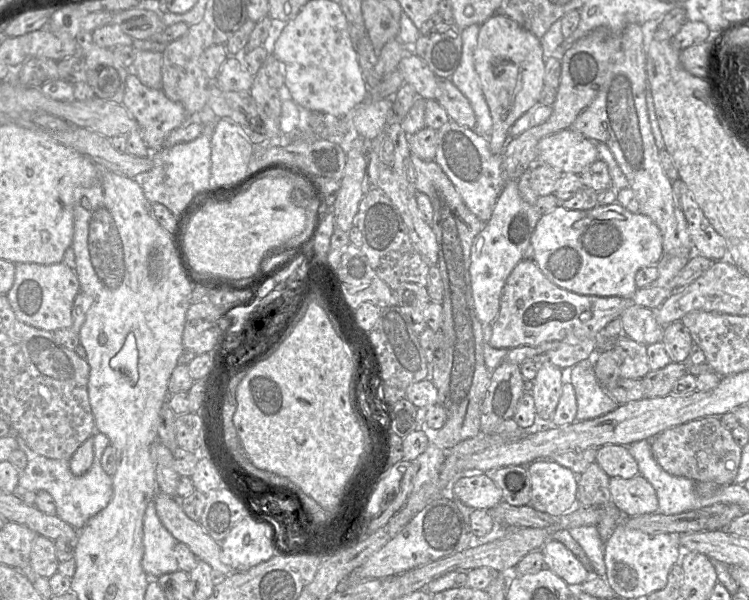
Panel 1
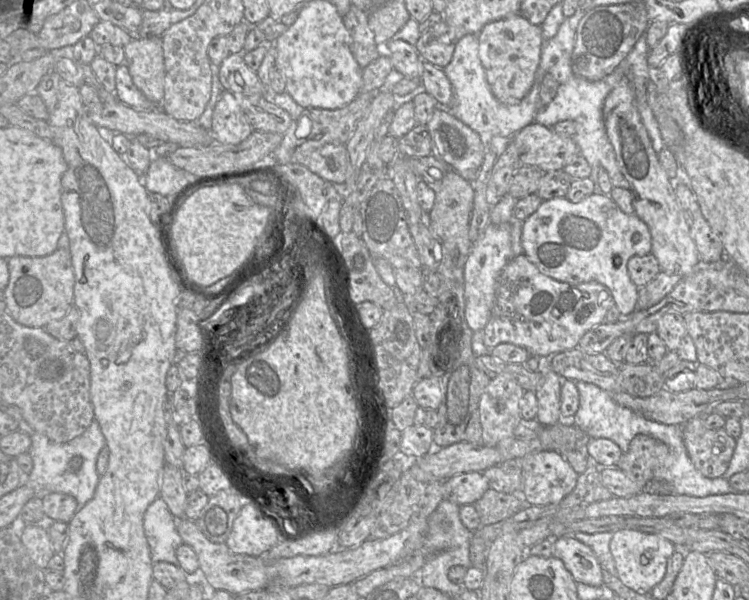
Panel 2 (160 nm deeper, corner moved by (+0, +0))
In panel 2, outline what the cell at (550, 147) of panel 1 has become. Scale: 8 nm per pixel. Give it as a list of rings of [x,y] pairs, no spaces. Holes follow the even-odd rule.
[[[533,122],[517,132],[511,141],[519,151],[520,161],[523,166],[538,168],[541,172],[563,170],[578,155],[579,148],[573,137],[561,136],[551,127]]]

